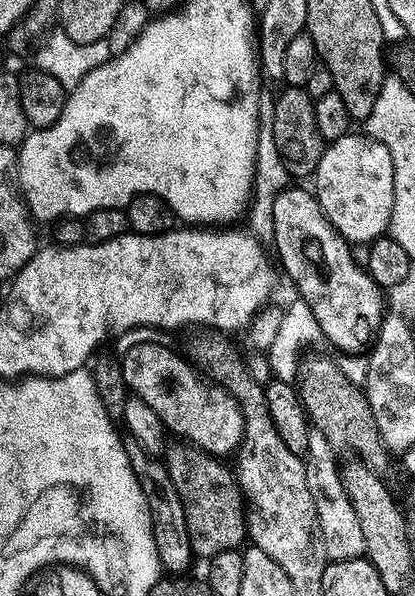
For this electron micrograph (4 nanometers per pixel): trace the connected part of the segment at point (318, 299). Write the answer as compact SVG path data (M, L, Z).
M289 187L275 199L272 206L272 224L274 232L272 248L278 252L277 264L280 269L282 264L283 271L290 276L291 283L298 288L297 296L304 303L308 303L312 315L316 315L321 336L327 337L338 349L358 349L366 344L369 346L376 333L375 326L370 326L362 317L356 318L354 325L350 321L342 325L337 311L326 306L326 296L330 292L339 293L342 297L358 296L364 308L381 314L383 309L380 294L382 293L367 270L362 267L358 269L357 259L350 254L351 242L326 220L321 200L315 194L313 197L306 189Z

